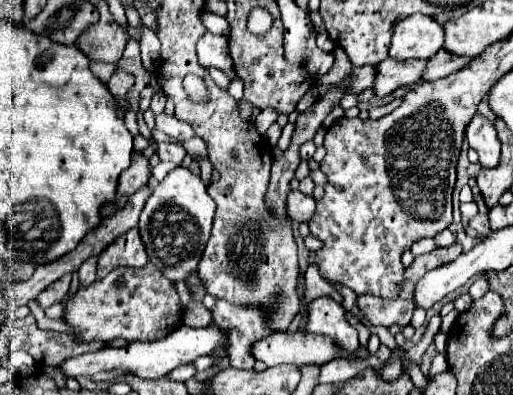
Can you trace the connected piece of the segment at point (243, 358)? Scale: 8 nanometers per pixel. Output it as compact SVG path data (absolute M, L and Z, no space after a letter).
M217 300L215 306L213 306L213 322L227 334L229 338L229 360L231 360L231 366L233 368L239 368L239 370L251 370L255 360L253 356L249 354L249 346L257 340L257 338L263 338L265 334L271 334L269 328L265 326L265 312L259 308L259 306L249 306L249 308L241 308L241 306L233 306L225 300Z

